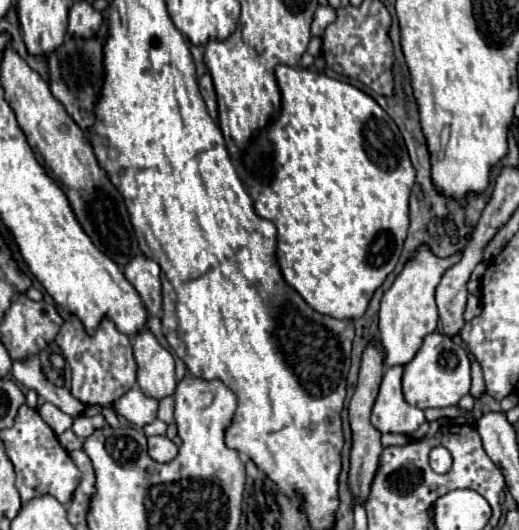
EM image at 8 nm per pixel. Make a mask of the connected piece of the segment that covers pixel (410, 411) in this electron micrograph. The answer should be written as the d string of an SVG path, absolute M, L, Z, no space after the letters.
M403 366L387 368L381 380L381 390L373 406L373 426L385 434L405 434L411 436L423 422L425 414L421 408L415 408L405 402L401 392L401 374Z

